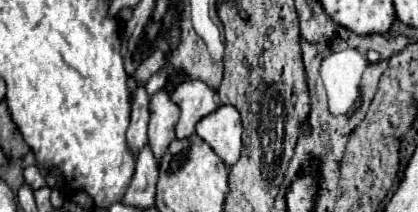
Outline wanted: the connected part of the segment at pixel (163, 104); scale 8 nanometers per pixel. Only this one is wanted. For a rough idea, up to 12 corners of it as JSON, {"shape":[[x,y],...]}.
{"shape":[[170,94],[152,96],[148,146],[160,160],[174,140],[178,108]]}

